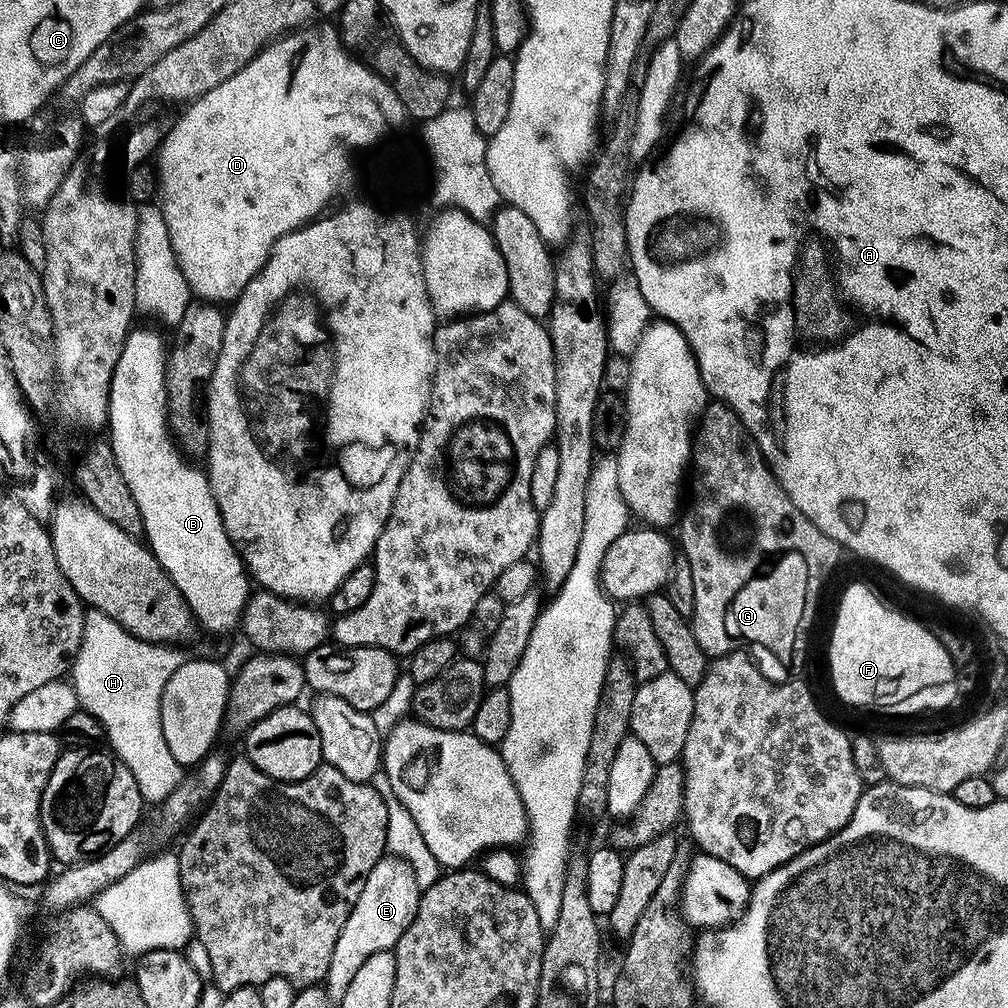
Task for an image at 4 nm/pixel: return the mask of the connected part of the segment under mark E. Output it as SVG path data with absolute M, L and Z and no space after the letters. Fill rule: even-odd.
M385 854L374 870L370 870L366 886L362 886L362 894L358 894L358 902L354 902L346 926L342 926L342 934L338 934L338 942L334 942L334 954L330 954L326 987L333 1002L344 997L346 986L350 986L354 974L358 974L358 966L362 966L370 954L395 949L398 938L402 938L416 913L421 891L409 865L397 856Z

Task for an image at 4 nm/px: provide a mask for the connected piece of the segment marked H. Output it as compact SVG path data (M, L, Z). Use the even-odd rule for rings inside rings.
M89 611L84 617L84 633L82 646L78 650L76 660L72 664L70 683L76 689L76 698L83 711L94 714L104 727L106 744L109 749L134 774L134 782L138 782L138 790L142 794L145 805L159 806L164 799L185 779L185 769L176 761L174 754L166 747L166 738L162 738L162 690L166 690L166 682L170 682L170 674L178 670L186 659L179 647L167 644L152 644L148 640L139 640L128 632L114 618L105 616L103 612Z

